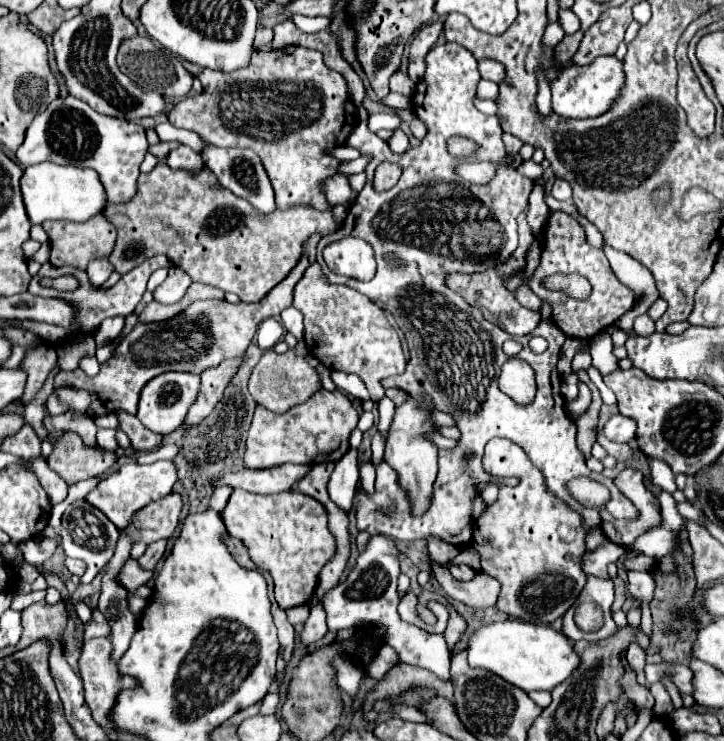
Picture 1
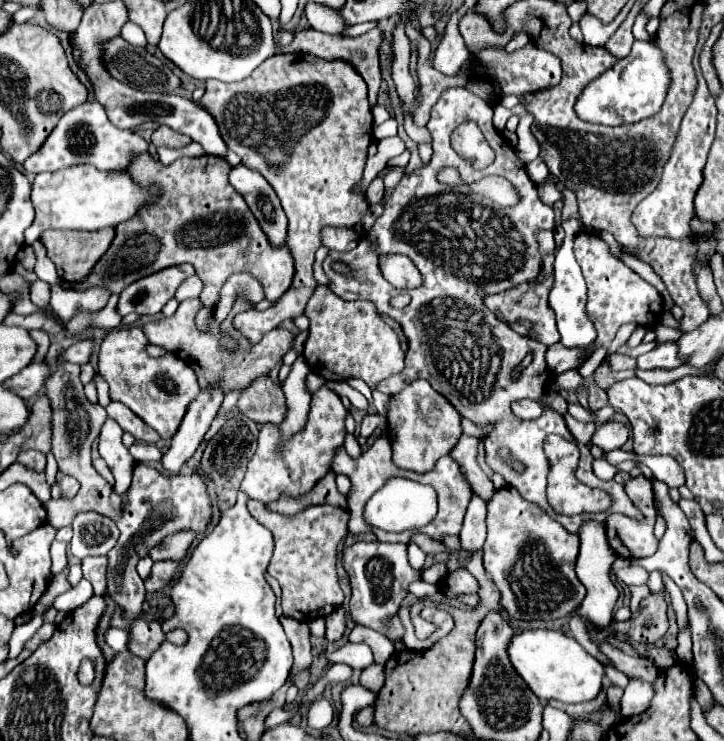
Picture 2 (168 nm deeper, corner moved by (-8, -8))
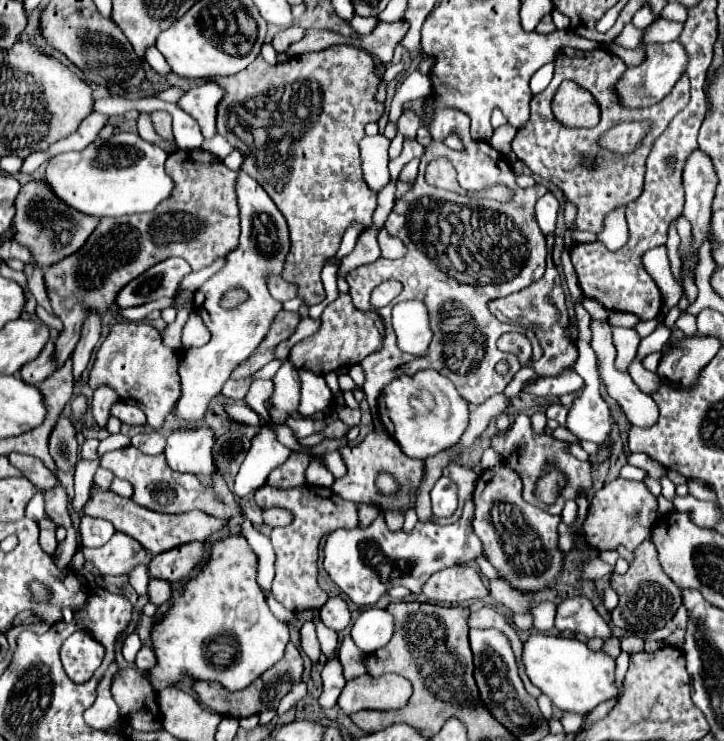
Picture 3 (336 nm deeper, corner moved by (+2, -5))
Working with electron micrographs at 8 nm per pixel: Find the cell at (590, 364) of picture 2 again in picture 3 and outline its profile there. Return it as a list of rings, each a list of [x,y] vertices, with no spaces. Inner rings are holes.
[[[565,245],[561,252],[561,263],[563,266],[568,291],[572,296],[573,303],[576,304],[582,295],[582,290],[578,284],[578,279],[569,256],[569,250],[565,247]]]

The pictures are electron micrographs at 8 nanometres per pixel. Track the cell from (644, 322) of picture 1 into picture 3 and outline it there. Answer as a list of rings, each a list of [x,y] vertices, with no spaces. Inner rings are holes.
[[[585,298],[583,305],[589,312],[591,319],[606,321],[609,316],[609,311],[595,299]]]

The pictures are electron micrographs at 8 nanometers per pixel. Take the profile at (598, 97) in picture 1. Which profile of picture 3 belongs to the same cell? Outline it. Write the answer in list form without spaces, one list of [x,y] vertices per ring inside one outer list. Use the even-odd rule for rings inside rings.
[[[678,41],[664,43],[664,45],[650,45],[648,57],[636,67],[626,67],[624,75],[616,81],[614,91],[618,95],[618,101],[626,109],[642,109],[642,107],[650,107],[650,105],[658,103],[660,99],[664,99],[670,93],[674,83],[680,79],[680,75],[686,69],[686,63],[688,63],[686,51],[682,49],[682,45]]]

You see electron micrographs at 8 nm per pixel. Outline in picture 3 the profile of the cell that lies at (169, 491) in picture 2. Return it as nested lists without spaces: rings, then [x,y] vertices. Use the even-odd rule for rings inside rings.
[[[124,447],[124,449],[118,449],[118,451],[106,453],[100,461],[100,467],[112,471],[120,479],[130,481],[132,487],[134,487],[132,501],[136,505],[152,509],[156,513],[176,515],[176,513],[188,513],[188,511],[196,509],[196,511],[208,513],[210,517],[216,517],[216,519],[228,519],[228,517],[238,517],[240,515],[240,511],[236,507],[236,501],[234,501],[234,493],[226,487],[226,483],[224,483],[224,479],[220,477],[218,471],[214,471],[214,491],[212,491],[212,489],[202,487],[194,475],[172,471],[168,467],[164,455],[156,455],[156,457],[154,455],[144,455],[134,447]],[[214,493],[218,493],[224,499],[224,503],[218,503],[214,499]]]

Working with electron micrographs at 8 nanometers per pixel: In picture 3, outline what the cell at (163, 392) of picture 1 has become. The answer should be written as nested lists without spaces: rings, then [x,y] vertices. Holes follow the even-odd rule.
[[[118,323],[110,329],[108,337],[96,353],[88,385],[90,389],[98,389],[100,385],[112,385],[118,397],[126,403],[138,405],[148,419],[148,427],[152,431],[158,431],[180,397],[178,357],[174,349],[162,345],[160,333],[152,325]]]

